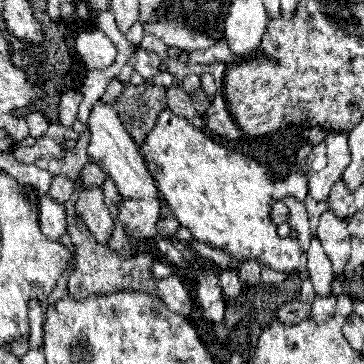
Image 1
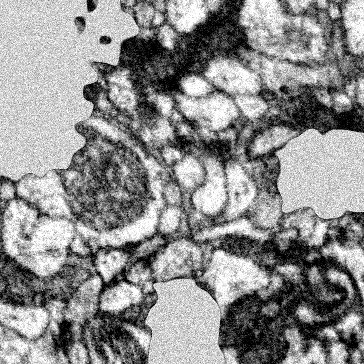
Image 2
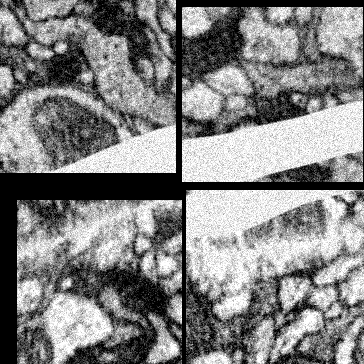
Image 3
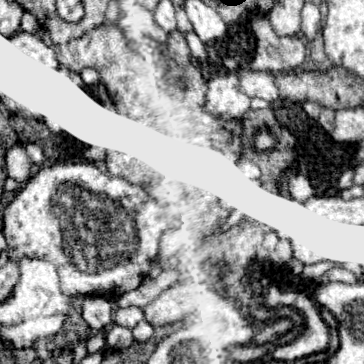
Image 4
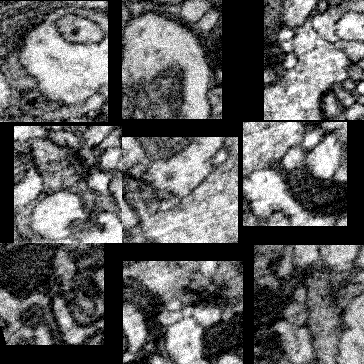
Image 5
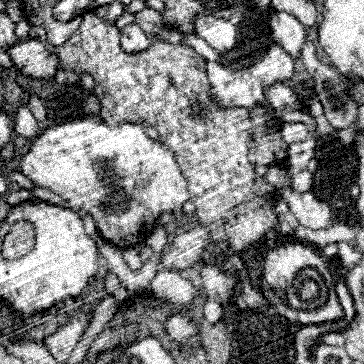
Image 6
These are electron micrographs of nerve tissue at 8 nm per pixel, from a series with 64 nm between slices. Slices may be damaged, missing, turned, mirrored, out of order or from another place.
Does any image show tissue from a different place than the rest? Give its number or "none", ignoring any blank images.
1

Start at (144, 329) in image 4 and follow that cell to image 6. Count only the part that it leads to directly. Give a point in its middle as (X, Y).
(167, 285)

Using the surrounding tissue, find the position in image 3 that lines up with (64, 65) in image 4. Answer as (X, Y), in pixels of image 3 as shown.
(38, 39)

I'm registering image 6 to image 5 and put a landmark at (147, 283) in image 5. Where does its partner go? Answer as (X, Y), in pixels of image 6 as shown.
(257, 234)

